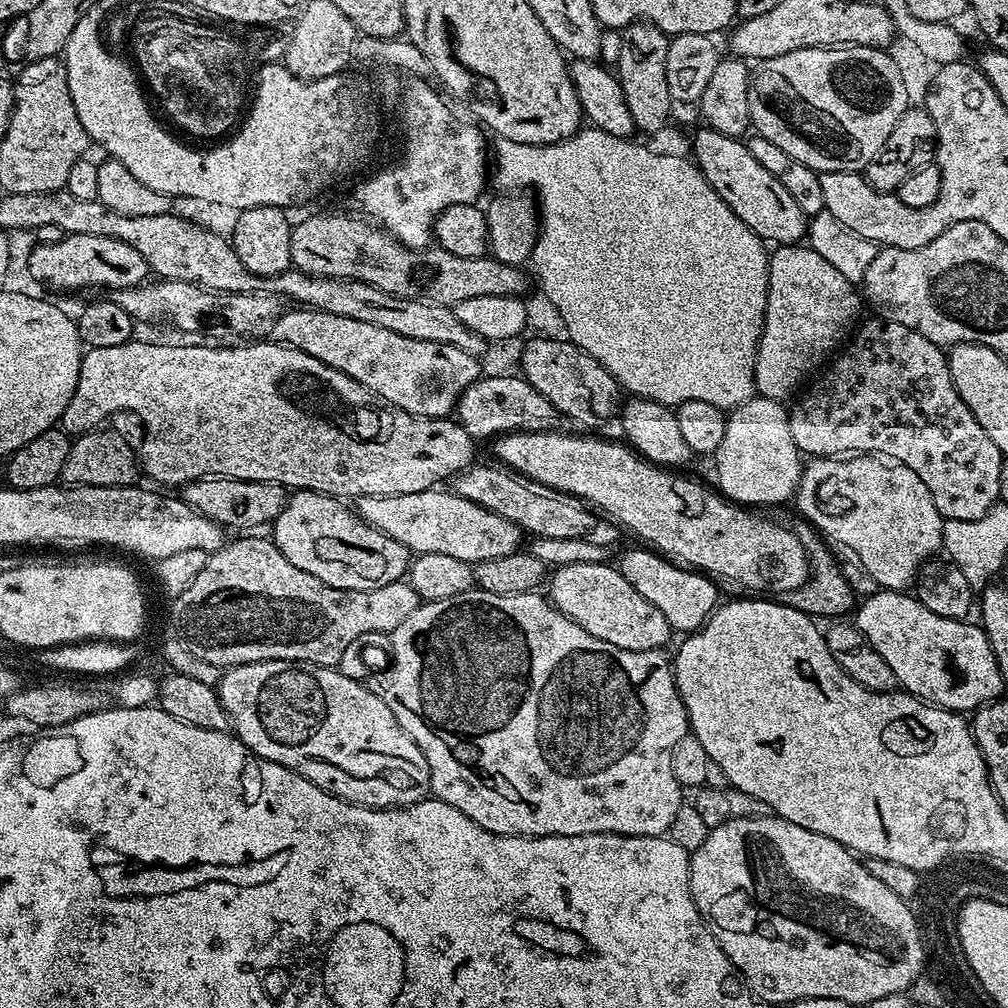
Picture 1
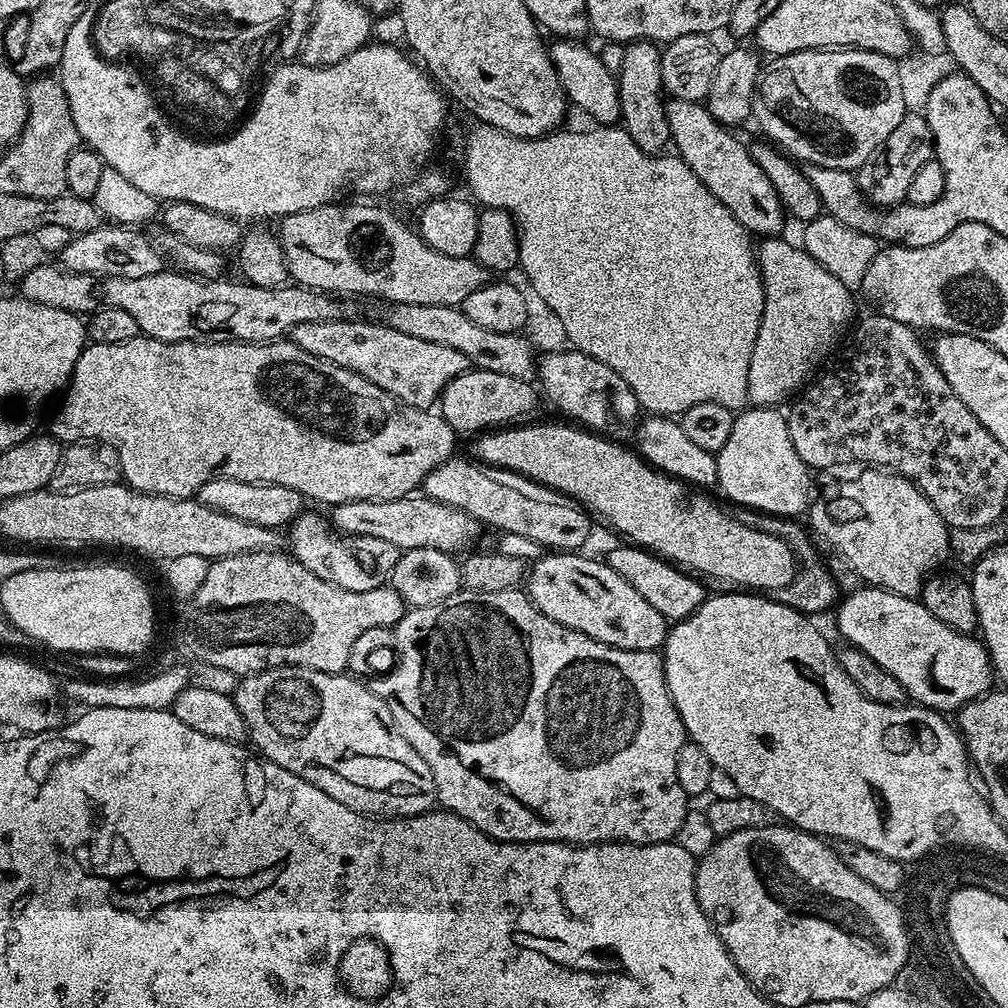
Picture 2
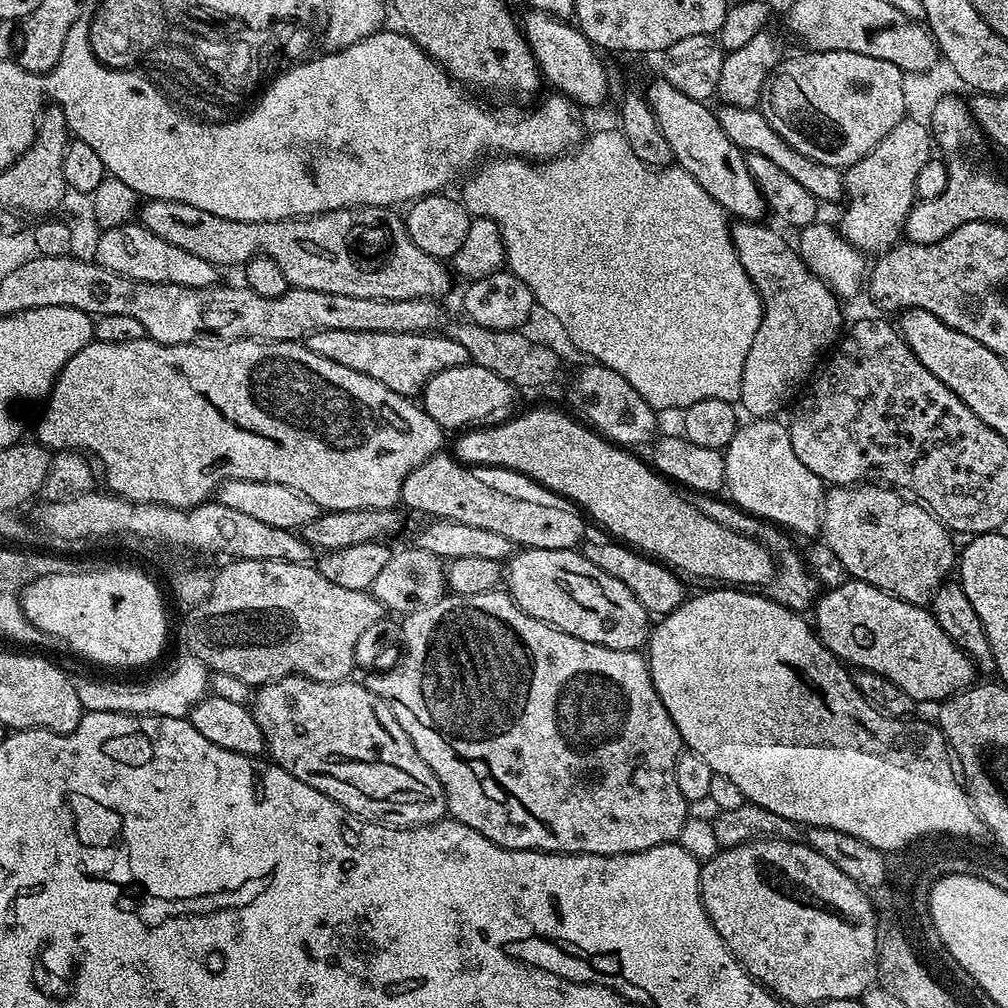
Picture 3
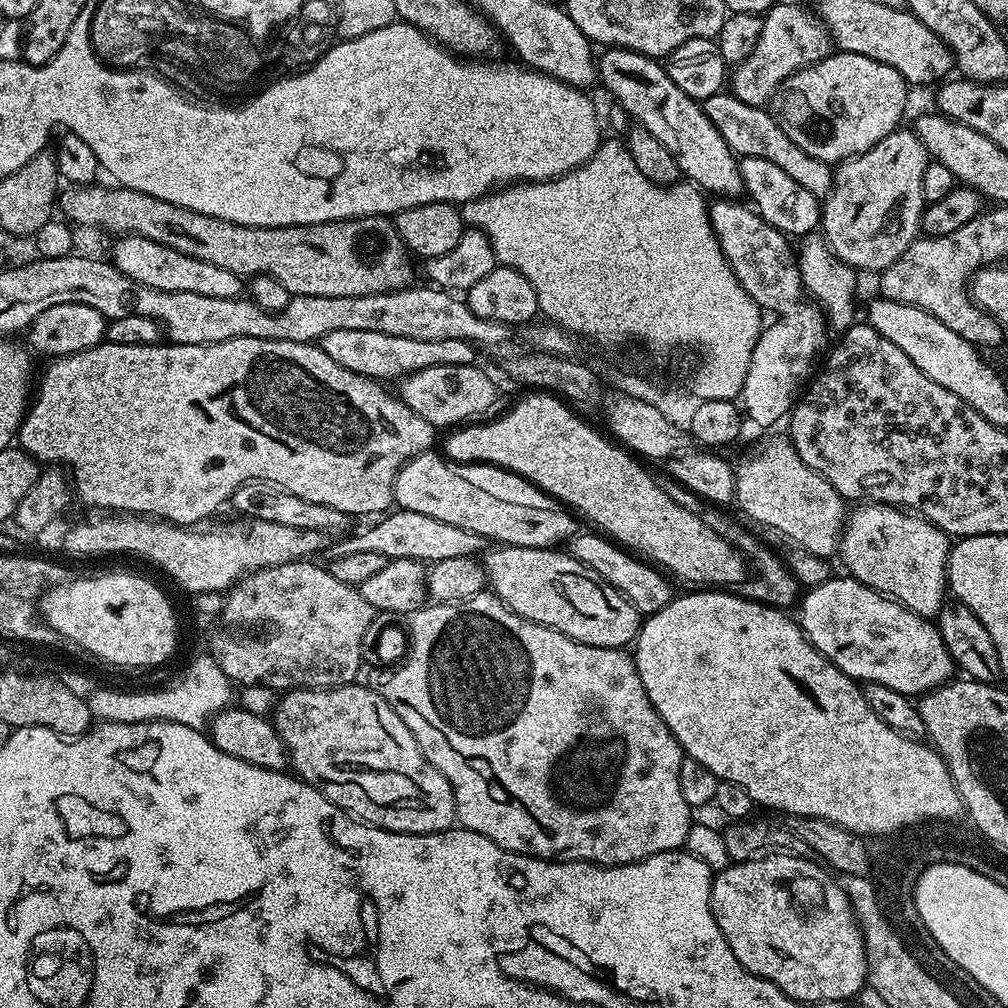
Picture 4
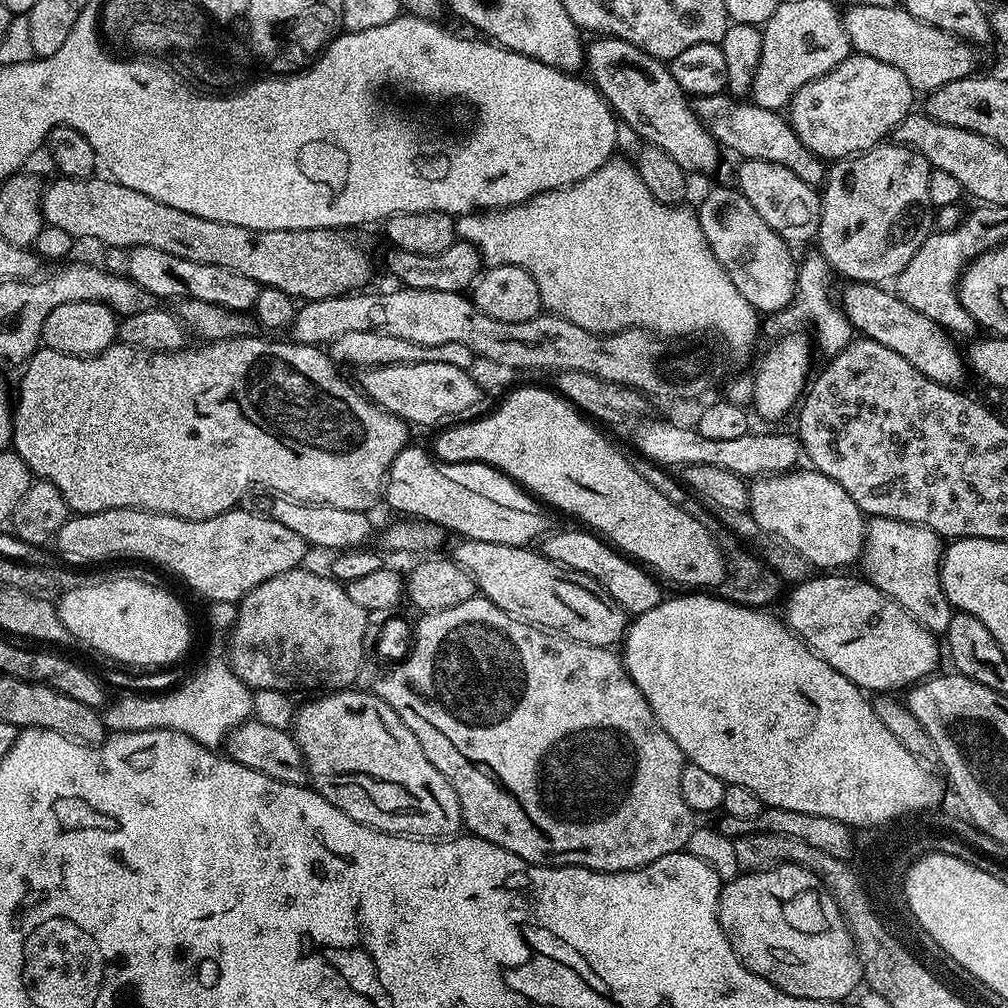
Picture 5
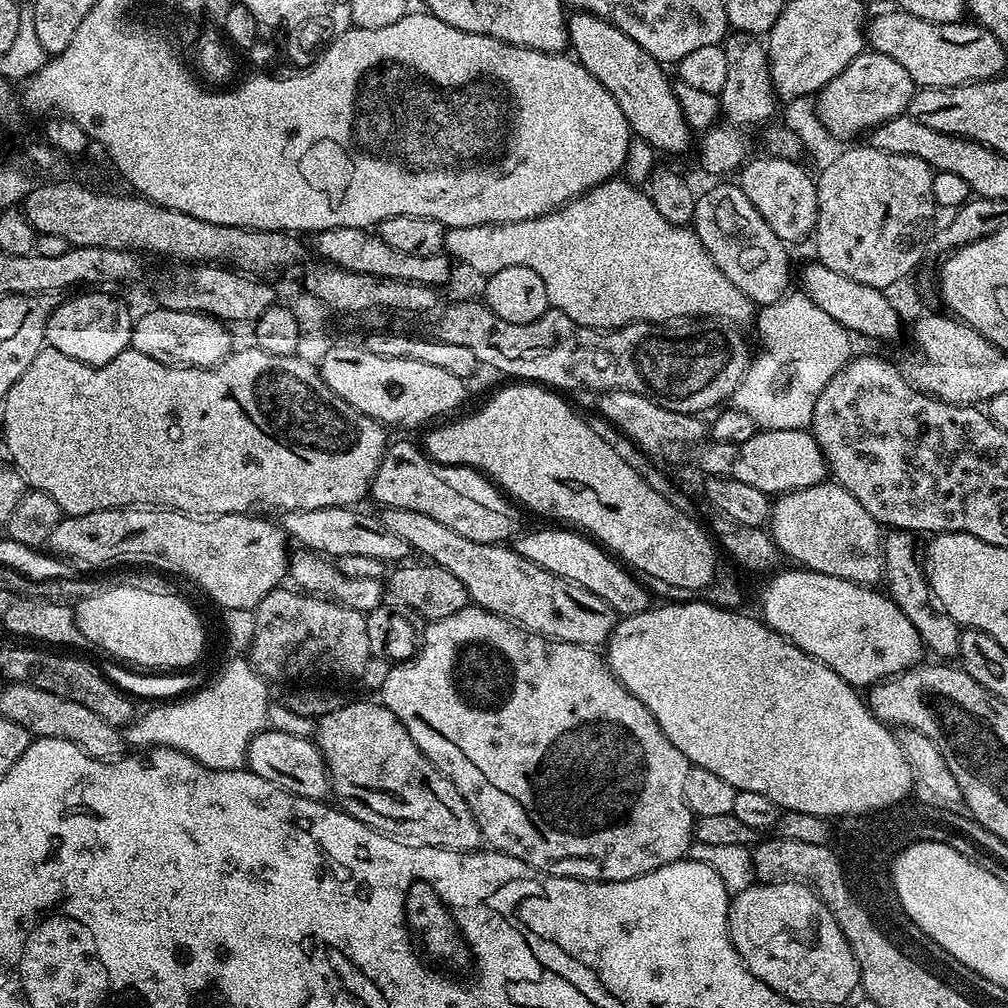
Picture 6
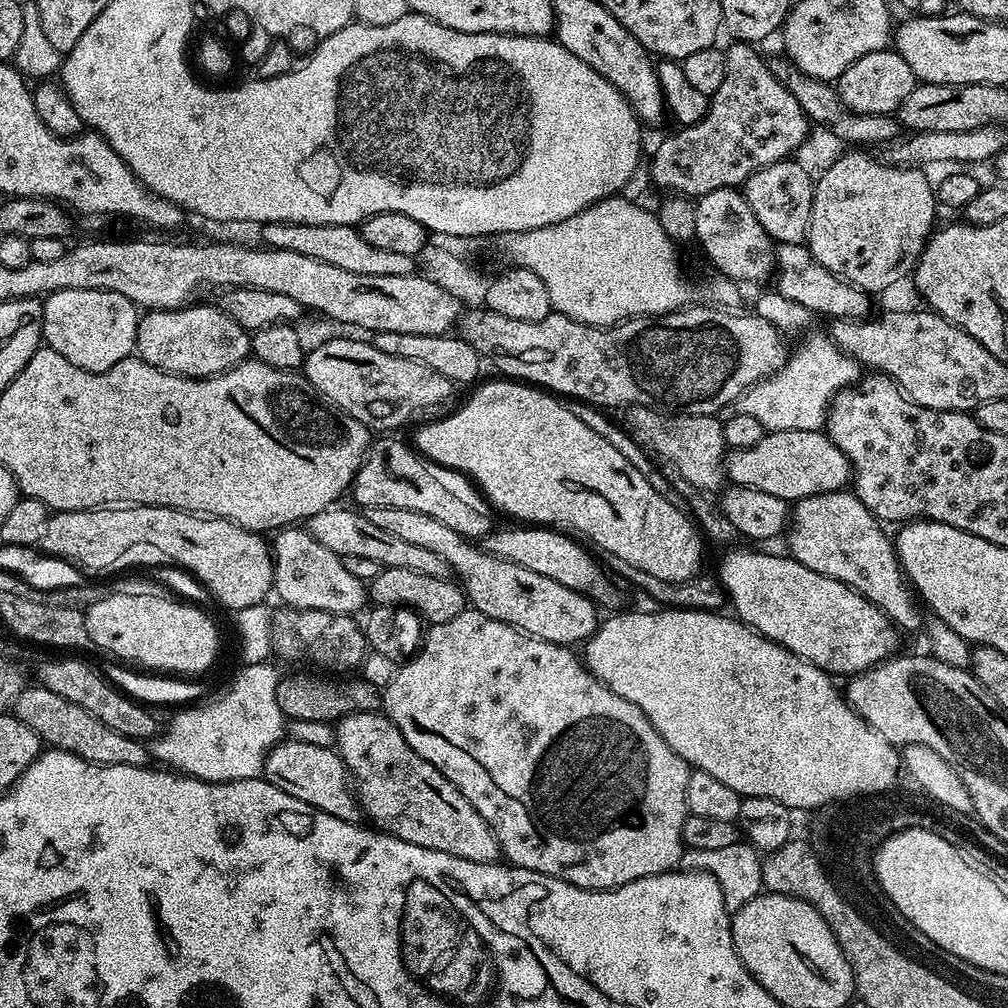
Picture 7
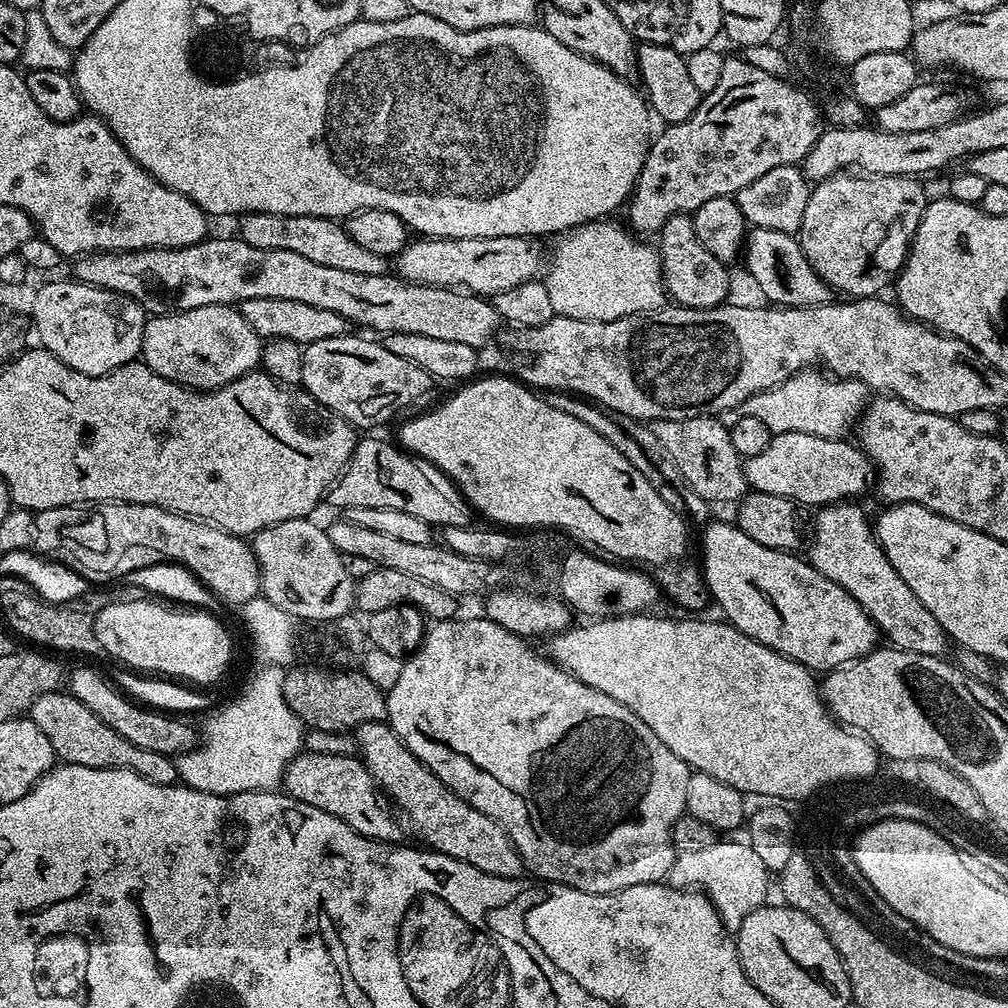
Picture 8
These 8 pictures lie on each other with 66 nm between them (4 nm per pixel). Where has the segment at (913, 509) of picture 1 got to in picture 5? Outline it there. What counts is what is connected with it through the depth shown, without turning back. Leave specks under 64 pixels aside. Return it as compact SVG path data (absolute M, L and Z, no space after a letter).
M873 516L864 533L863 575L878 590L898 602L920 625L933 634L947 633L954 611L940 581L942 537L924 524L911 524L885 516Z

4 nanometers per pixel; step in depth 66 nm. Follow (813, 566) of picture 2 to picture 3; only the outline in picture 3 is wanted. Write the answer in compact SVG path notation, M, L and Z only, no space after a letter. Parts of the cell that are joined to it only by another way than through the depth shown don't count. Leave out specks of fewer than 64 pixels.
M696 494L691 497L691 501L695 508L706 514L706 518L714 518L714 522L726 526L726 530L734 530L746 538L758 541L772 555L772 561L776 564L776 574L766 588L768 599L773 600L778 606L801 614L807 613L807 608L808 611L815 609L816 601L822 592L822 585L806 565L801 549L796 549L795 542L791 540L793 537L780 525L745 512L743 508L732 503L731 499L719 500L720 498L716 494Z

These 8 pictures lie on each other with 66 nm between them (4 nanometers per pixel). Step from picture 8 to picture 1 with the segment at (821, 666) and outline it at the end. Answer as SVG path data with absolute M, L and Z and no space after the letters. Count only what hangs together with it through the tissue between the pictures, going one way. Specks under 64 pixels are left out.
M879 590L875 595L861 599L854 612L854 623L866 638L866 642L870 642L870 646L874 646L874 650L878 650L882 658L886 658L886 666L894 670L897 685L911 696L927 700L937 708L972 714L977 708L1005 695L1006 682L1002 678L998 658L994 658L990 638L979 623L968 624L967 619L942 618L942 614L926 610L926 606L922 606L922 602L917 600L915 595L904 590Z

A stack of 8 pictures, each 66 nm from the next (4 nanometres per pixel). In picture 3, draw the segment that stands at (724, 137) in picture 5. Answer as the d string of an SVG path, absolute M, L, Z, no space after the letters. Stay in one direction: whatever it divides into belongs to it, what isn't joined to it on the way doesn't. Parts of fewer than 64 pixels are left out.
M726 104L717 107L715 113L730 142L738 145L745 154L753 152L770 158L770 162L775 162L785 174L790 174L790 178L795 178L805 190L810 190L810 194L814 194L814 198L821 205L836 203L839 205L845 199L844 172L834 166L814 162L814 158L806 158L806 154L798 154L798 150L794 150L794 146L790 146L786 138L782 138L782 134L774 131L756 108L739 108Z

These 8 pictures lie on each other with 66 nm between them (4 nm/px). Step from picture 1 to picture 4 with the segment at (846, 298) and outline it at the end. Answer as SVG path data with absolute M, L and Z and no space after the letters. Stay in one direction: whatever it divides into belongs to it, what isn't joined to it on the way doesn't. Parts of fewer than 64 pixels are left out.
M736 198L713 199L708 205L708 217L718 238L718 246L722 246L722 254L734 270L742 290L746 290L746 294L750 294L752 301L760 305L761 309L768 311L769 308L770 311L780 315L769 328L767 325L761 331L758 342L754 346L754 354L750 354L750 370L746 370L744 389L738 397L743 415L751 423L753 420L754 423L768 428L771 424L778 423L780 419L783 421L791 413L802 389L817 371L818 361L825 351L824 343L827 342L828 336L830 337L830 329L820 305L806 298L800 268L796 265L796 252L793 245L792 248L788 245L791 244L789 237L765 222L755 208L747 203L739 204L740 202Z

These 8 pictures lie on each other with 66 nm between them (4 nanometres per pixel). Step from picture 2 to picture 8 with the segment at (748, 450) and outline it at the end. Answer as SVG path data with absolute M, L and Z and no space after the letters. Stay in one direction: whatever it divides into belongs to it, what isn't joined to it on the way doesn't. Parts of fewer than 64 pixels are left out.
M856 502L826 504L819 509L816 525L812 528L812 556L810 563L830 582L842 586L867 616L876 623L889 645L907 652L917 652L927 656L943 657L944 647L950 644L949 637L944 635L942 626L918 602L918 594L902 582L898 570L890 566L890 558L876 541L876 534L870 520Z

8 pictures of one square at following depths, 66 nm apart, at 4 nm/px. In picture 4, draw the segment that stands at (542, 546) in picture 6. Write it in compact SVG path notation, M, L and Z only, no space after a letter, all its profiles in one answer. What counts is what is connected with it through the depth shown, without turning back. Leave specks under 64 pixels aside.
M577 531L576 535L567 541L567 551L575 560L597 572L606 582L610 582L610 586L621 592L636 607L636 611L645 617L653 616L658 610L662 610L662 606L672 601L674 591L672 592L671 586L668 585L669 577L659 567L613 542L607 535L592 532Z

